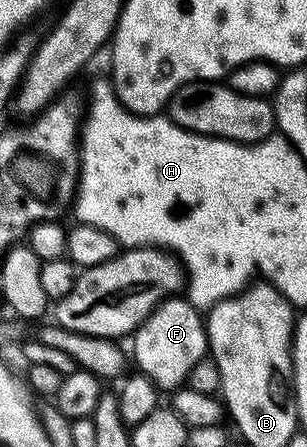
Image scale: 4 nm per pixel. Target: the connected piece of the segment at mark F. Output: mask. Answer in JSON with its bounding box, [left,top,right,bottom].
[133,298,209,390]

